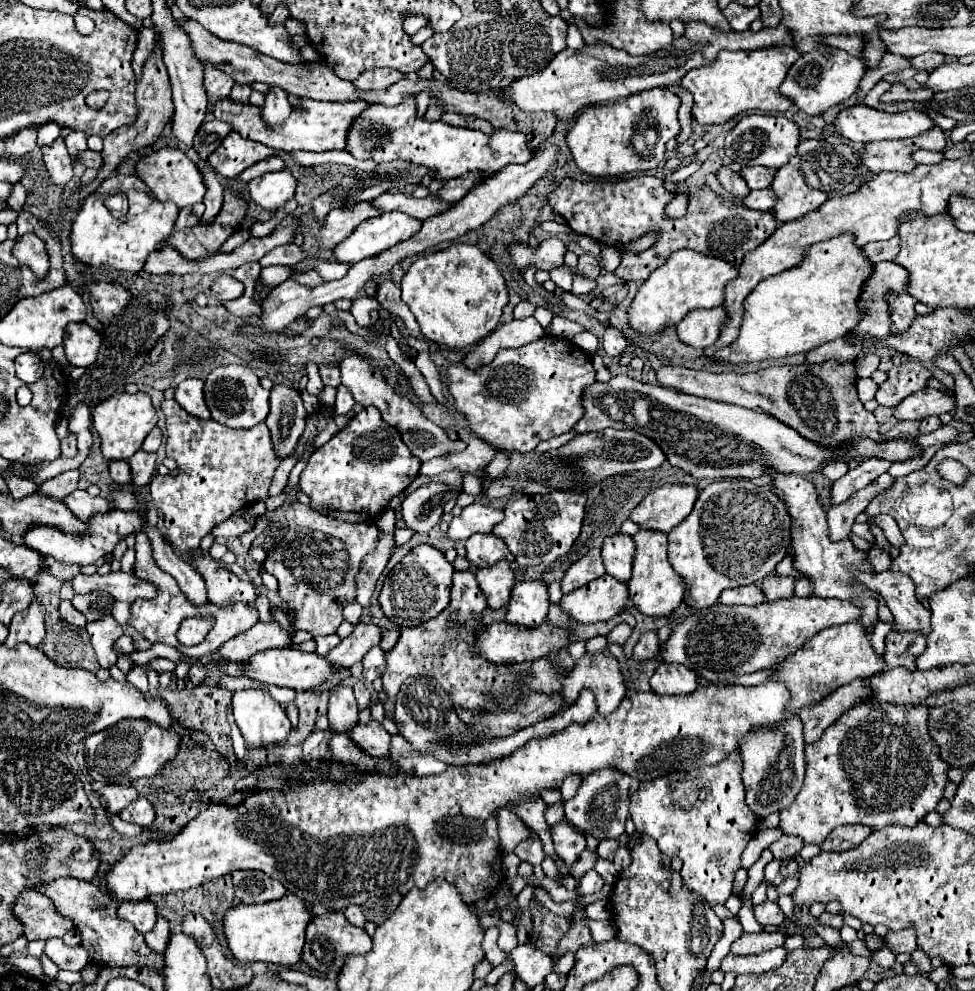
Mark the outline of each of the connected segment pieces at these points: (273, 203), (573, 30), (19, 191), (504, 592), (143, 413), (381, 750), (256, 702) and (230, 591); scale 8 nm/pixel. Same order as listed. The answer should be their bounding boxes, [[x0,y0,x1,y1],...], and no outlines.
[[250,170,296,210],[566,26,582,50],[7,183,27,210],[476,560,516,610],[92,392,158,460],[346,720,390,758],[232,690,292,748],[190,554,256,606]]

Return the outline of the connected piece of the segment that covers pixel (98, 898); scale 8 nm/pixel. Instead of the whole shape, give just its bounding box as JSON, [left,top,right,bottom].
[38,878,164,972]

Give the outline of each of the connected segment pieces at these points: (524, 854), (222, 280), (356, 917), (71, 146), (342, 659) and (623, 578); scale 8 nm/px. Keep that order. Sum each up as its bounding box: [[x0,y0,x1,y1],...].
[[514,834,544,864],[210,274,244,300],[344,906,366,926],[64,132,88,158],[326,624,382,668],[602,534,634,582]]

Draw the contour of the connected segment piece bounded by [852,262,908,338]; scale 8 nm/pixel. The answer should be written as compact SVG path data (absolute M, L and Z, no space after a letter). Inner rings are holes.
M880 262L874 266L872 276L866 280L862 298L860 298L860 308L866 312L866 316L858 322L858 326L852 330L852 334L866 332L876 338L884 338L890 334L890 314L888 314L888 304L886 304L886 292L896 290L896 292L906 292L908 284L908 272L898 266L896 262Z

